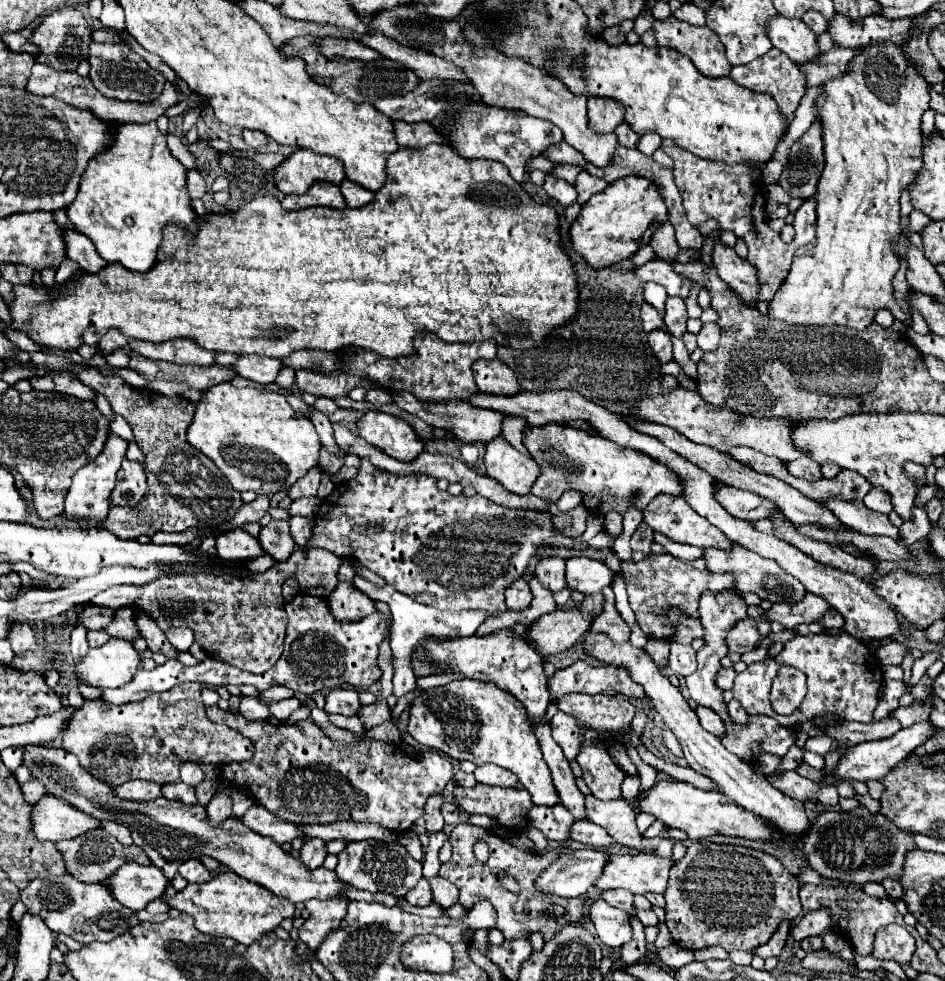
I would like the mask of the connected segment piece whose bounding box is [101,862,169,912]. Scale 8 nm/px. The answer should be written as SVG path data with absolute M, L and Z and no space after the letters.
M131 862L123 864L123 868L115 872L115 876L109 876L101 884L111 888L111 894L115 894L115 900L119 900L119 904L133 912L139 912L165 892L169 880L153 864L139 866Z

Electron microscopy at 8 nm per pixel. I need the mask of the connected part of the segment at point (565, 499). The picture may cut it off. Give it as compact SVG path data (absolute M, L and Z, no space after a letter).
M575 490L563 492L563 496L557 500L557 508L559 508L561 512L567 512L567 510L579 506L579 504L581 504L581 492L575 492Z

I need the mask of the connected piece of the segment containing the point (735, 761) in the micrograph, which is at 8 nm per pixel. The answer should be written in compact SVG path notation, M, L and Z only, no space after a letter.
M589 632L583 640L583 650L607 666L623 666L631 674L633 682L637 682L645 688L645 694L651 698L653 708L661 714L665 726L679 738L687 764L695 772L711 778L719 786L719 790L723 794L727 794L735 804L771 820L777 828L781 828L785 834L791 834L791 836L799 836L809 828L809 820L805 816L803 802L783 796L783 792L779 792L777 788L773 788L769 784L767 776L761 770L757 770L749 762L743 762L735 754L727 752L727 748L721 744L721 740L717 736L713 736L705 728L701 728L695 712L691 710L691 706L687 704L687 700L679 692L679 688L669 682L669 678L661 672L661 668L653 662L653 658L647 656L647 652L643 648L637 648L631 642L613 642L605 634Z

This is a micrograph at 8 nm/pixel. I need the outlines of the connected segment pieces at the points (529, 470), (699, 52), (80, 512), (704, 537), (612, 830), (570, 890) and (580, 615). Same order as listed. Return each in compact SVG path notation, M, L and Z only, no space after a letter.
M503 436L487 444L485 468L487 476L501 482L513 494L529 494L541 474L539 464L529 454L517 452Z
M669 16L665 22L655 20L653 30L657 36L657 44L665 48L673 48L687 56L695 68L709 78L729 76L731 64L725 58L725 48L719 36L705 28L691 26L675 16Z
M109 432L109 438L107 438L107 444L103 446L103 452L91 464L87 464L79 472L75 472L71 488L69 488L67 498L65 498L65 514L67 516L91 518L95 522L103 522L107 518L109 496L111 496L111 490L115 488L117 472L121 468L125 452L127 452L127 440L123 440L121 436Z
M667 494L657 496L655 500L651 500L651 504L647 504L647 510L643 510L643 518L655 532L661 532L681 544L691 544L697 548L727 548L727 546L731 546L731 540L727 536L723 536L723 532L719 528L715 528L713 524L709 524L701 516L697 516L697 512L693 512L691 506L683 498L673 498Z
M595 796L585 798L587 818L609 832L619 844L627 848L635 848L637 852L655 854L655 850L645 850L641 834L635 826L635 810L623 798L619 800L597 800Z
M581 848L561 854L535 880L535 886L545 894L563 898L579 898L601 876L607 862L607 852L595 848Z
M589 594L583 600L583 608L559 608L541 616L529 634L535 640L535 650L543 656L555 656L573 648L589 630L593 620L603 612L603 594Z

